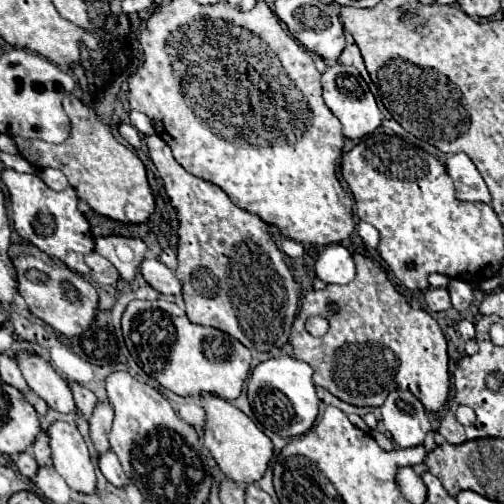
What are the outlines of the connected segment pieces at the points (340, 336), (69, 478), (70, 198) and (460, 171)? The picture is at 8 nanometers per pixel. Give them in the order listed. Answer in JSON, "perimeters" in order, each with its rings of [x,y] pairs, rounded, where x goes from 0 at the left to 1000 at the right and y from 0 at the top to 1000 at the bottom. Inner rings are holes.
{"perimeters":[[[[704,500],[708,548],[692,563],[649,563],[641,575],[617,575],[597,595],[597,615],[581,639],[577,655],[577,687],[581,706],[605,714],[621,734],[621,758],[629,766],[649,770],[657,782],[677,790],[681,798],[704,806],[756,806],[768,782],[780,770],[815,774],[847,813],[867,817],[879,810],[891,786],[891,706],[887,706],[887,675],[871,639],[835,611],[815,611],[800,583],[788,579],[768,540],[740,520],[736,512]],[[669,599],[677,607],[673,623],[657,623],[649,603]],[[613,627],[645,627],[653,631],[653,655],[645,667],[625,671],[605,655],[605,635]]],[[[109,837],[97,849],[97,873],[105,893],[105,929],[145,972],[161,980],[188,980],[188,921],[153,845],[137,837]]],[[[10,333],[2,345],[6,365],[14,369],[18,381],[18,401],[22,401],[20,421],[30,456],[38,468],[101,512],[113,512],[129,520],[141,536],[157,544],[177,544],[177,528],[169,524],[169,504],[185,500],[188,492],[188,472],[181,464],[181,448],[165,421],[153,413],[157,389],[137,369],[133,377],[109,381],[97,377],[97,369],[85,365],[85,357],[73,345],[42,345],[30,341],[26,333]]],[[[919,302],[895,306],[887,313],[883,333],[903,361],[903,389],[911,397],[946,397],[946,401],[974,405],[974,385],[966,377],[966,365],[927,306]]]]}

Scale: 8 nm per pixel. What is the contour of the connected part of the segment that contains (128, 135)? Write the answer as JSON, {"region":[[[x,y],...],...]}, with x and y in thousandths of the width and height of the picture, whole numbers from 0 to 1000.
{"region":[[[240,242],[236,246],[236,266],[264,290],[264,294],[276,294],[280,290],[280,274],[276,274],[276,262],[260,250],[260,246],[252,246],[252,242]]]}

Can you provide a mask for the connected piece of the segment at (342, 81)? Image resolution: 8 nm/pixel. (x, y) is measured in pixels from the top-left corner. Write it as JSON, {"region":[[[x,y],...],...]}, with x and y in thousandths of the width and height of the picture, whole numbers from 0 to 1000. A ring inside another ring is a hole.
{"region":[[[673,123],[653,131],[641,143],[641,194],[645,194],[645,206],[653,210],[653,218],[673,234],[673,242],[681,250],[681,266],[688,274],[704,278],[724,266],[736,266],[760,242],[760,226],[748,210],[748,198],[704,131],[685,131]]]}

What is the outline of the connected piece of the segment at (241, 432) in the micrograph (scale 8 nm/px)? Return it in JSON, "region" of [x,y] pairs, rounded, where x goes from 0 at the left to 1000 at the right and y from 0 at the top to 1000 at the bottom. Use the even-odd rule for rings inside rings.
{"region":[[[407,786],[403,810],[411,817],[411,841],[407,841],[407,865],[403,885],[415,889],[438,933],[466,952],[470,960],[502,960],[522,948],[534,913],[542,909],[542,877],[538,869],[514,853],[514,845],[470,806],[462,806],[454,794],[435,786]]]}

